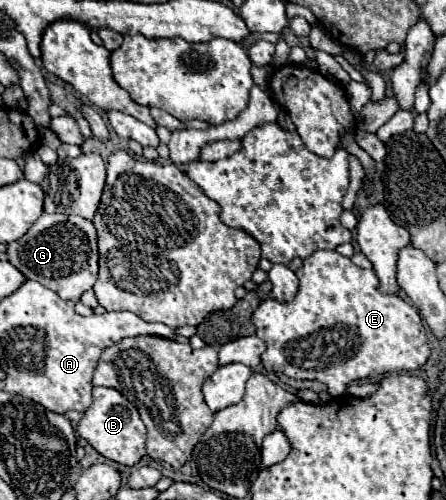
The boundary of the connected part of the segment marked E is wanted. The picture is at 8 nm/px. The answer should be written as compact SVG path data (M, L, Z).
M315 251L305 259L303 267L297 269L297 277L299 291L291 301L267 297L251 317L255 335L267 345L261 355L267 373L283 373L291 379L317 379L329 387L331 397L341 397L351 381L381 379L387 373L413 371L427 361L429 345L417 309L397 295L379 293L379 279L373 269L361 269L337 251Z

